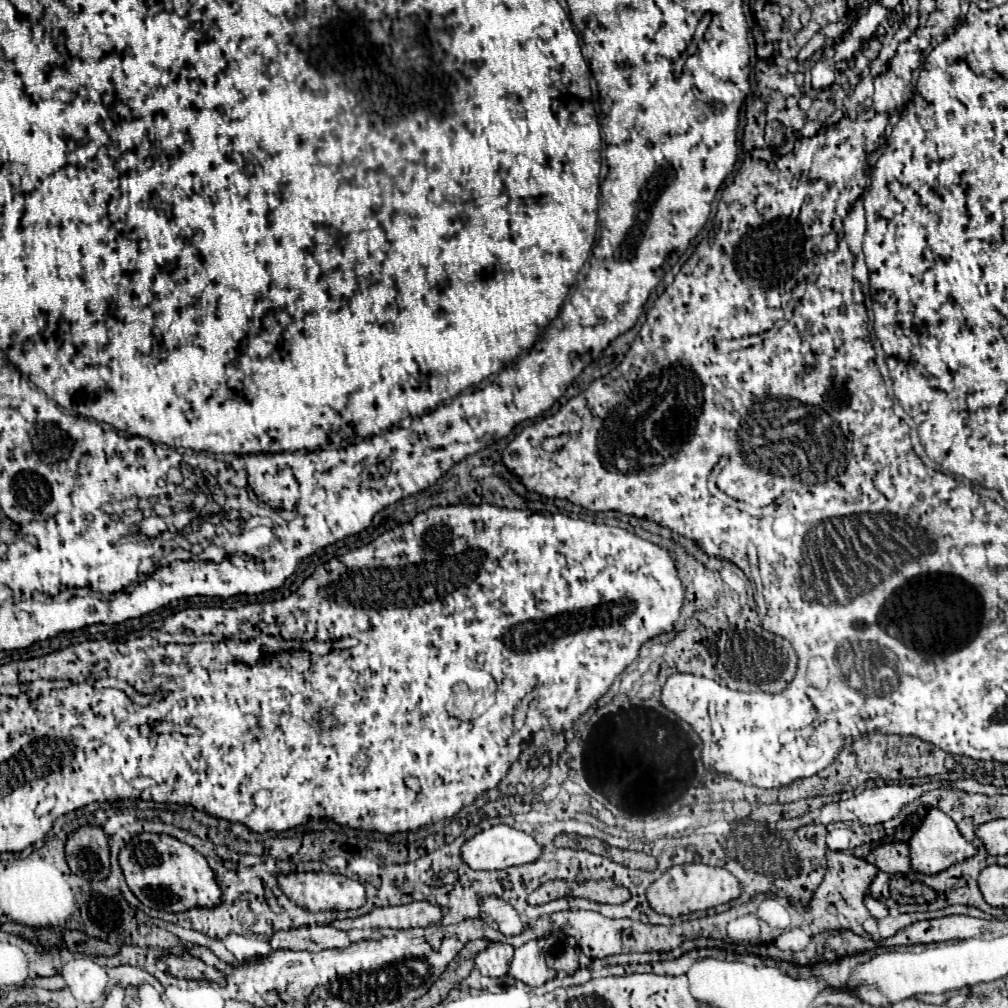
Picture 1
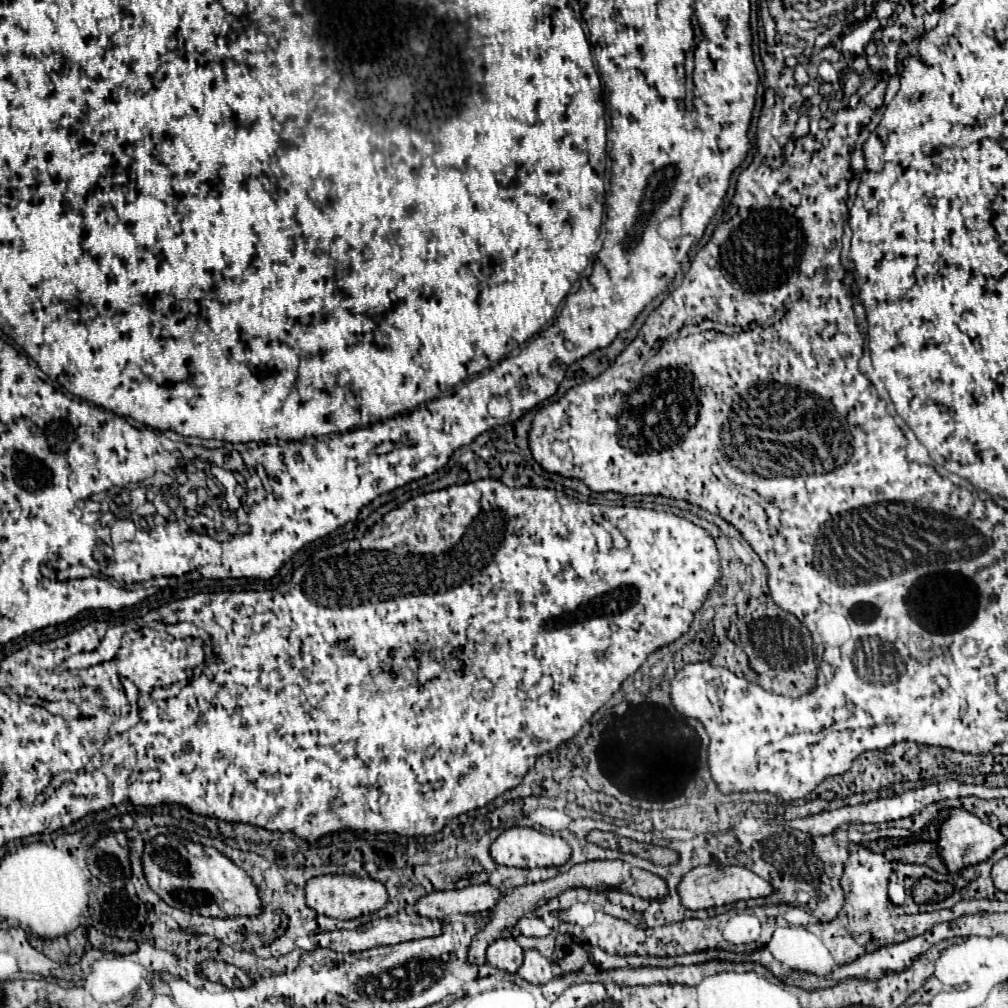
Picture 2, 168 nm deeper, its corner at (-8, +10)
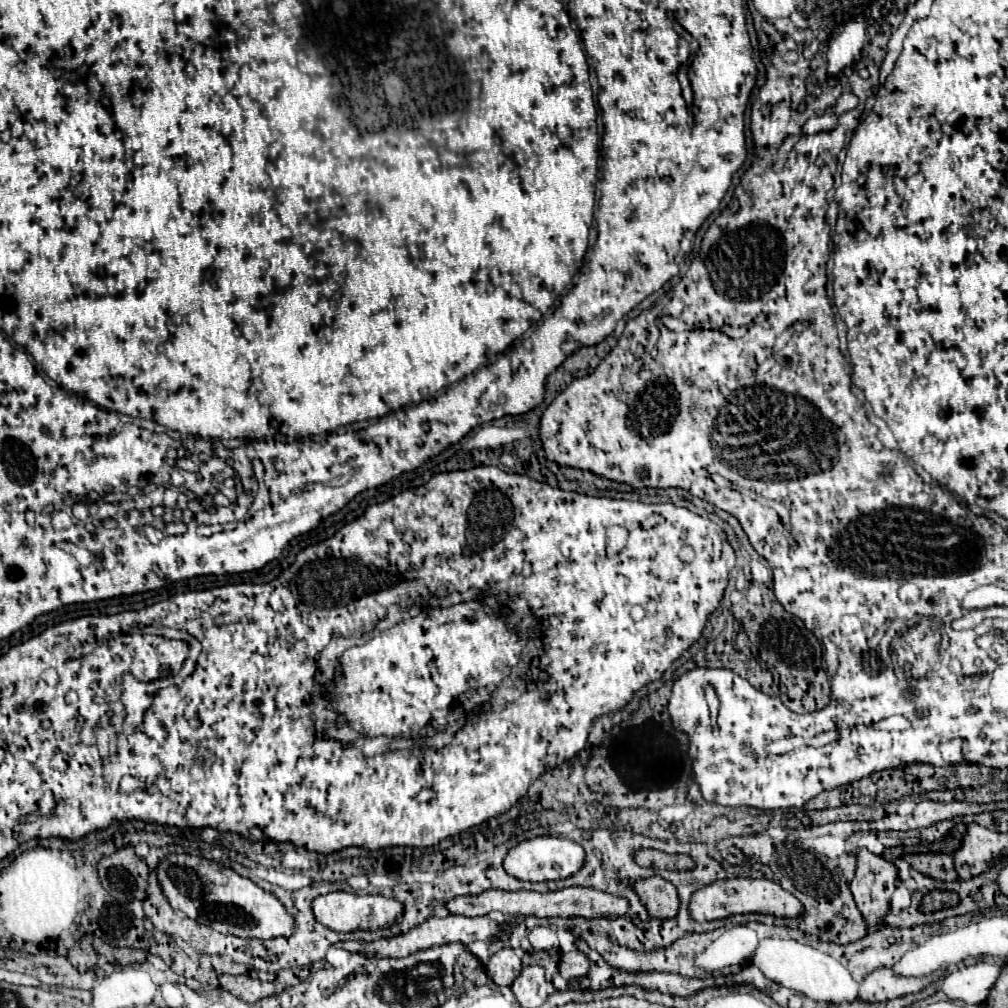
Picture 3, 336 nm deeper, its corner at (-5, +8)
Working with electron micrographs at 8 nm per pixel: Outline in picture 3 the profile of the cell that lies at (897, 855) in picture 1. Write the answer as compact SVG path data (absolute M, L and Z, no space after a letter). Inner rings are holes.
M909 854L905 860L921 874L931 876L941 882L953 882L957 880L957 872L953 868L953 856L949 854Z

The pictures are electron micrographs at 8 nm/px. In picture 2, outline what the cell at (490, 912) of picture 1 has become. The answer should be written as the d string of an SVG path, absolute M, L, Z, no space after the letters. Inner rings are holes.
M524 916L518 920L516 930L524 936L546 936L550 928L538 916Z

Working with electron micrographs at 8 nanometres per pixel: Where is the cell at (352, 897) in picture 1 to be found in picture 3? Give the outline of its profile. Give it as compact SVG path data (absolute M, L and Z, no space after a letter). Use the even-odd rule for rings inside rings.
M333 892L327 896L317 896L313 900L313 912L315 918L335 930L335 932L355 932L355 930L383 930L397 922L397 918L403 914L403 904L395 898L385 896L357 896L351 892Z

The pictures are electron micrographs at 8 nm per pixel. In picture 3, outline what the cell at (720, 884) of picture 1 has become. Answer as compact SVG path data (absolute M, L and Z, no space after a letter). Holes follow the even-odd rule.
M733 878L719 880L717 884L709 884L693 894L689 904L689 914L697 922L721 920L733 914L771 914L777 918L799 918L803 914L803 904L789 892L785 892L777 882L771 880L749 880L749 878Z

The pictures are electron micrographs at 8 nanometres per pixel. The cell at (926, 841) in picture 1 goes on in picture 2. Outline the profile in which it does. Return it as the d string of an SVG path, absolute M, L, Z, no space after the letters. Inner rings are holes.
M958 808L950 810L950 816L942 822L938 834L940 834L938 840L936 840L938 854L940 854L942 862L946 864L948 872L958 872L958 870L966 868L966 866L974 866L974 864L984 862L986 858L992 856L992 852L996 848L1000 848L1006 842L1006 838L998 830L984 824L974 814L968 814L966 810L958 810Z

